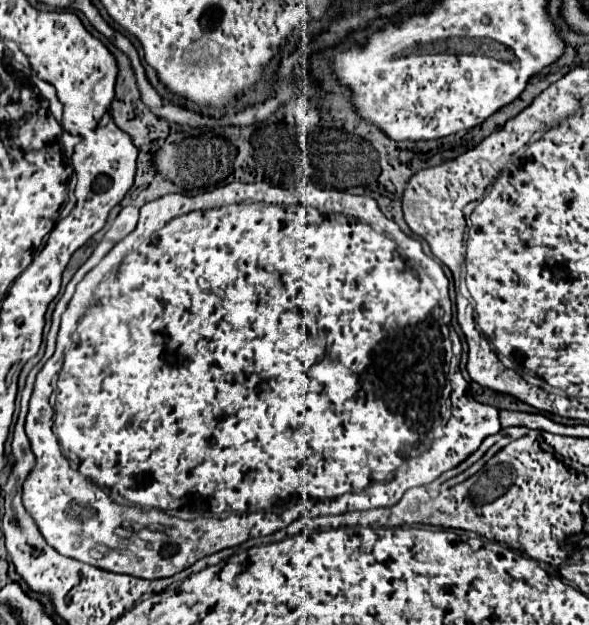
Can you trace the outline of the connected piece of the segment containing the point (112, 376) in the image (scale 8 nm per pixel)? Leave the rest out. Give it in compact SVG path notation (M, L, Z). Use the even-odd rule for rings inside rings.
M261 181L225 184L195 197L173 193L147 203L140 209L137 229L127 235L125 241L117 243L113 251L77 285L77 291L61 317L57 349L37 373L25 421L25 432L37 457L37 465L23 485L25 509L35 519L45 541L61 555L111 573L163 579L191 567L205 555L237 547L251 537L271 535L285 529L299 515L319 517L373 507L393 507L407 489L435 481L441 473L457 467L475 453L485 437L501 431L499 411L491 405L477 403L462 374L451 374L451 341L454 350L456 344L461 347L461 341L453 329L449 333L451 301L447 299L447 285L449 281L441 264L433 256L423 253L417 239L405 235L395 221L389 221L371 197L359 197L338 189L317 189L313 185L290 191ZM303 203L311 203L311 207L305 207ZM101 275L107 277L105 283L101 283ZM53 379L57 379L55 403ZM183 507L189 511L203 509L209 515L177 519L163 513ZM151 523L177 531L177 535L189 539L191 545L131 545L131 533L137 533Z

